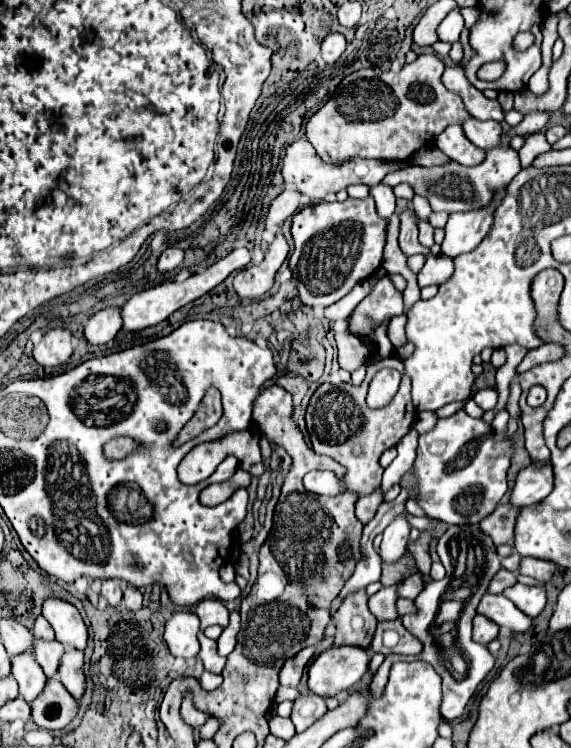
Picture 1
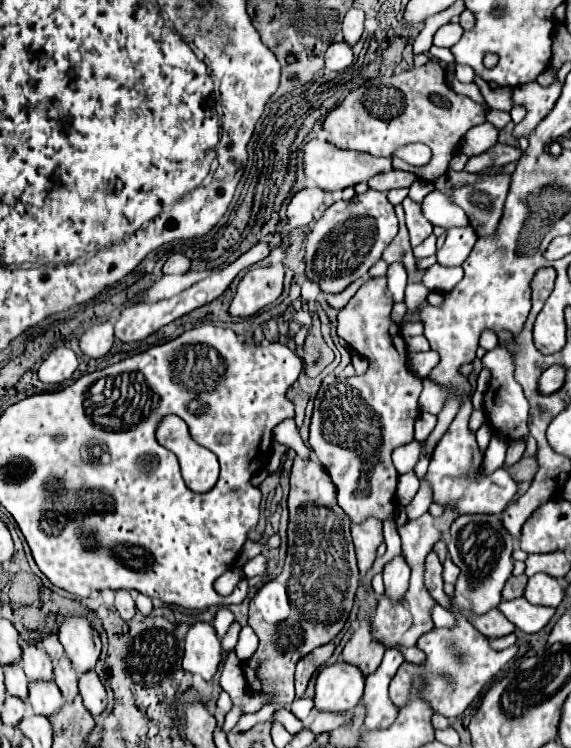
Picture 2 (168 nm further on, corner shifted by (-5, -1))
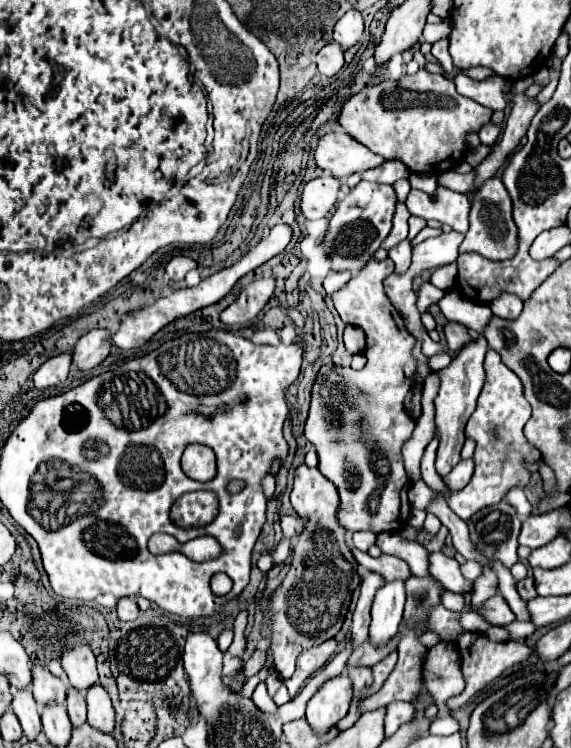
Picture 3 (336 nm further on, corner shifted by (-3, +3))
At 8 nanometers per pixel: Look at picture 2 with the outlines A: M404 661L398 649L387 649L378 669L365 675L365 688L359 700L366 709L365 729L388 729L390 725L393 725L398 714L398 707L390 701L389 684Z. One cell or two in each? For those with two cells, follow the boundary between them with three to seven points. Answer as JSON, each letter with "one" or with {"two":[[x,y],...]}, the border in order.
{"A":"one"}

